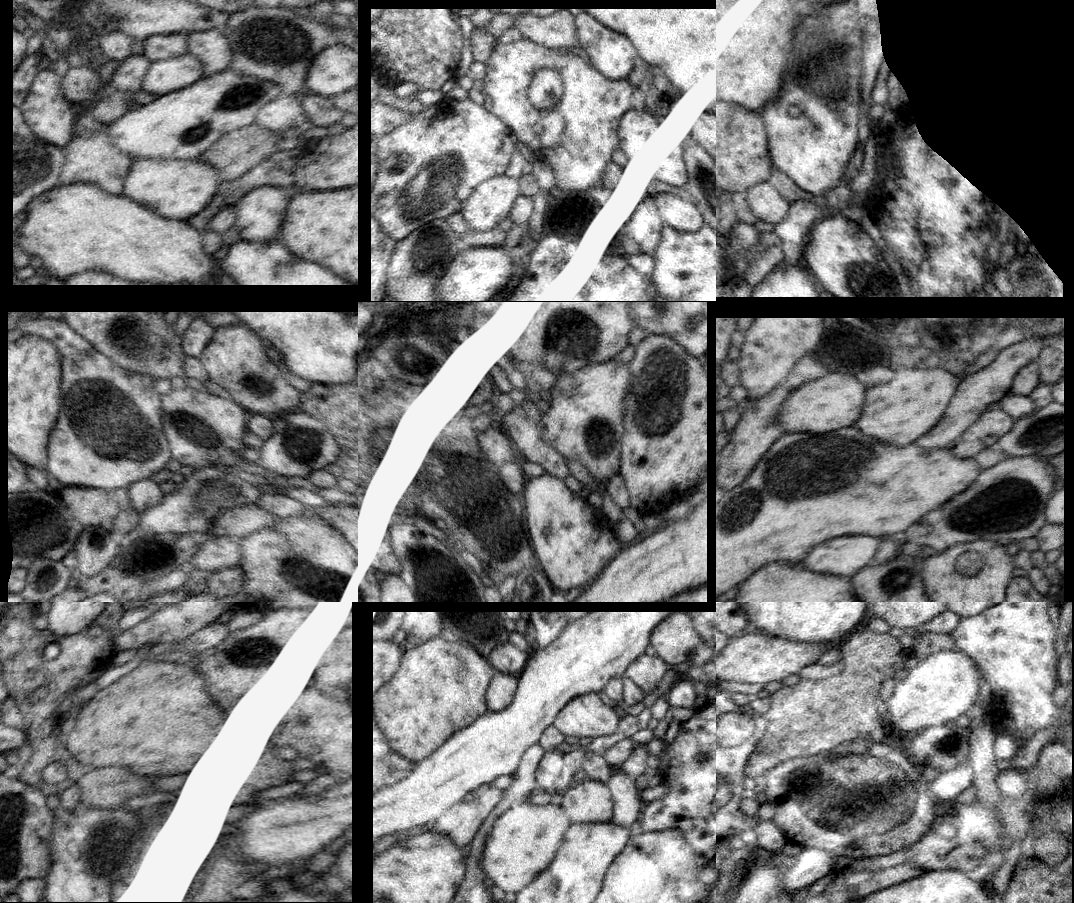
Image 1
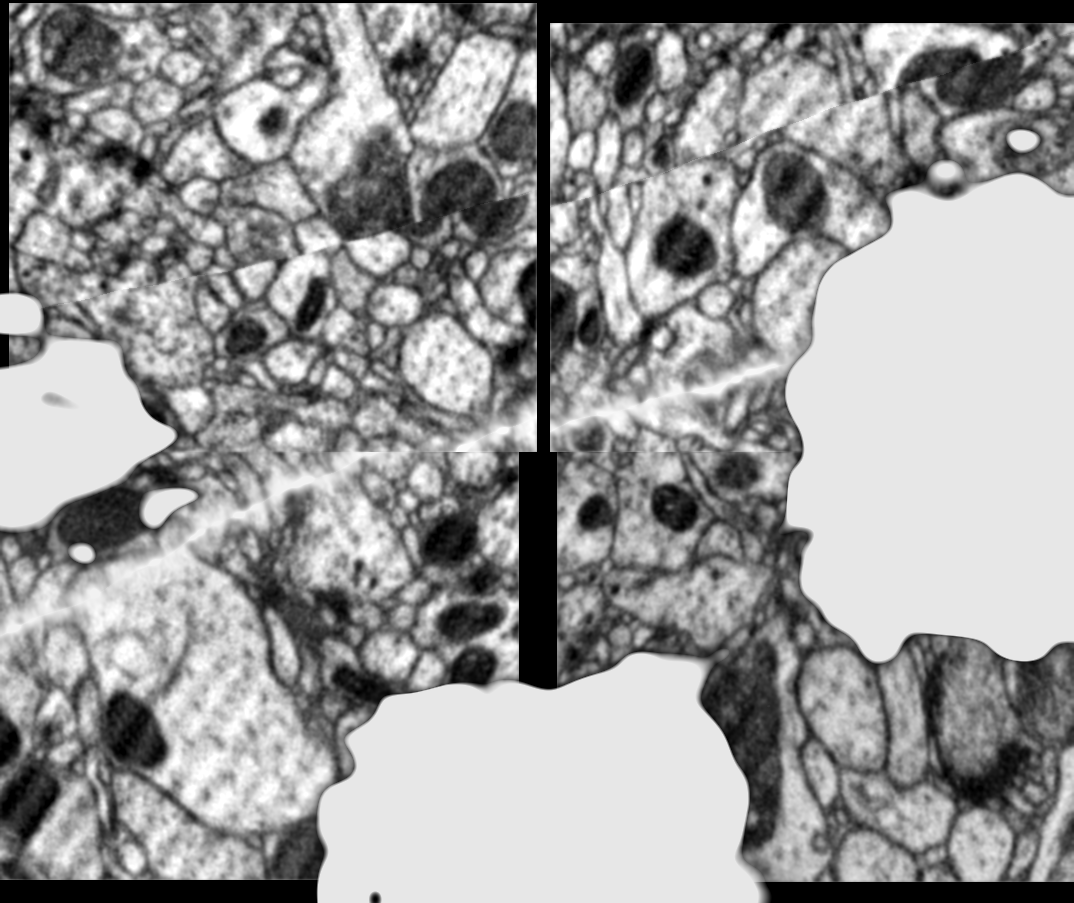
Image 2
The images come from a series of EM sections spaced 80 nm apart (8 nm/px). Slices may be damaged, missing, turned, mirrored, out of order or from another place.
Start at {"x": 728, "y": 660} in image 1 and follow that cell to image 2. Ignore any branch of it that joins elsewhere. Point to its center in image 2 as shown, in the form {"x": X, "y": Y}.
{"x": 906, "y": 713}

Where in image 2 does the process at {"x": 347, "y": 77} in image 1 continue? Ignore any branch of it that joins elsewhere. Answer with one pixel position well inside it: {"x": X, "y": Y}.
{"x": 289, "y": 363}

